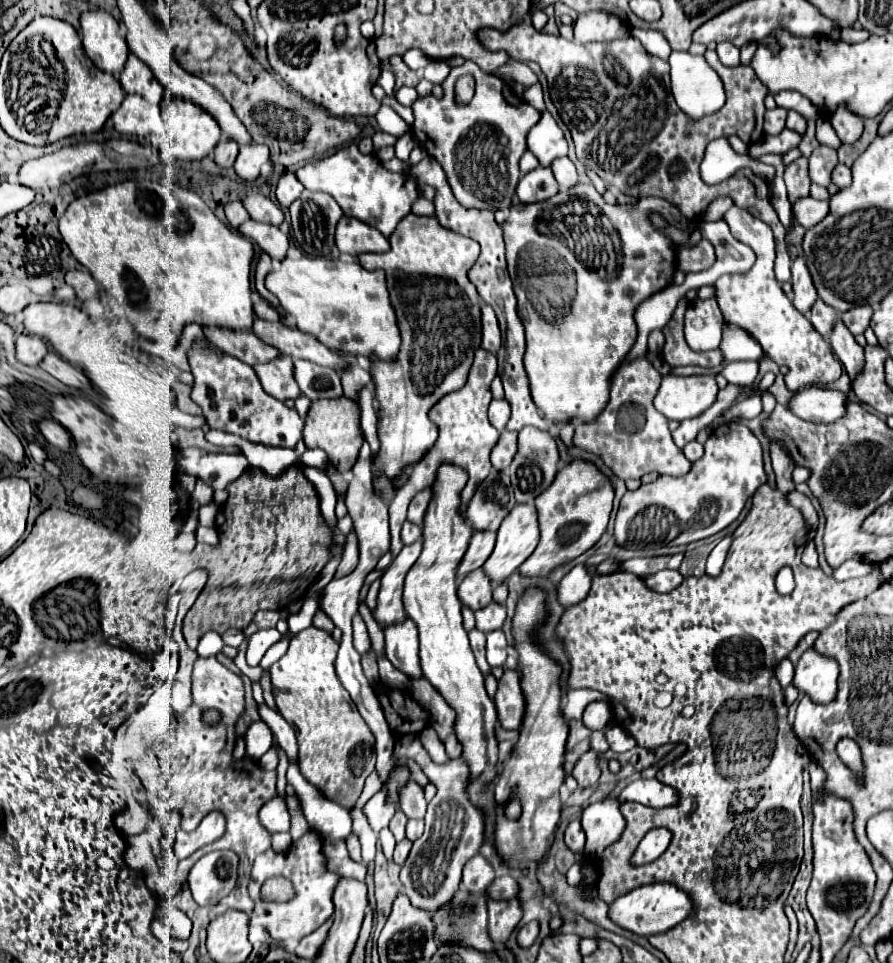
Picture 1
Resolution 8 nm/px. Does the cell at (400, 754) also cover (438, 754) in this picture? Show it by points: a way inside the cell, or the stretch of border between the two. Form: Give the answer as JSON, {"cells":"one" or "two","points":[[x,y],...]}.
{"cells":"two","points":[[421,735],[423,746],[433,762],[443,765],[452,759]]}

